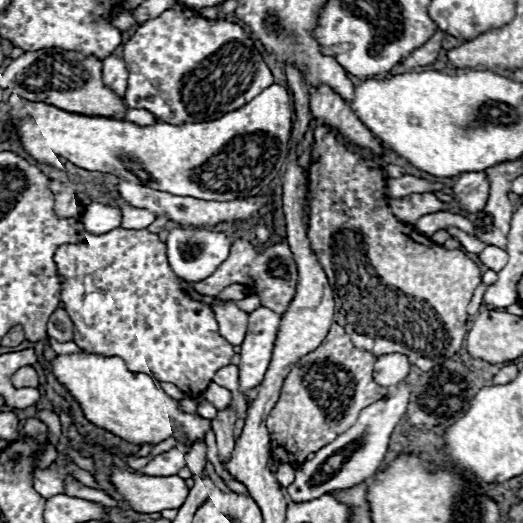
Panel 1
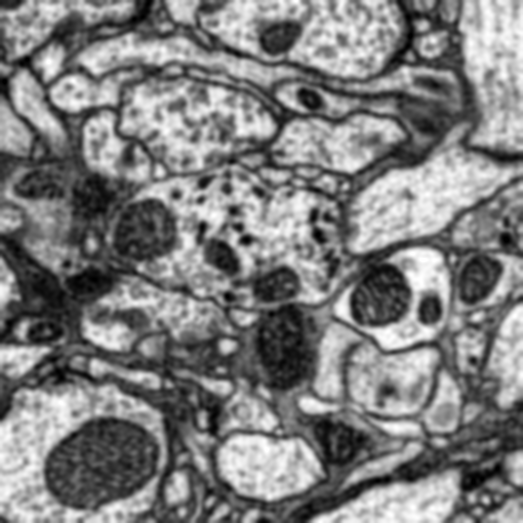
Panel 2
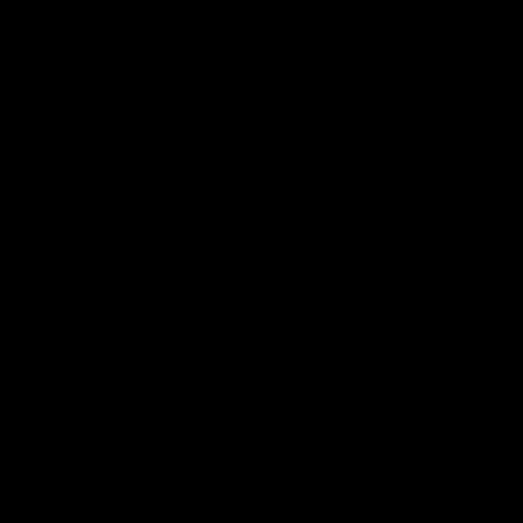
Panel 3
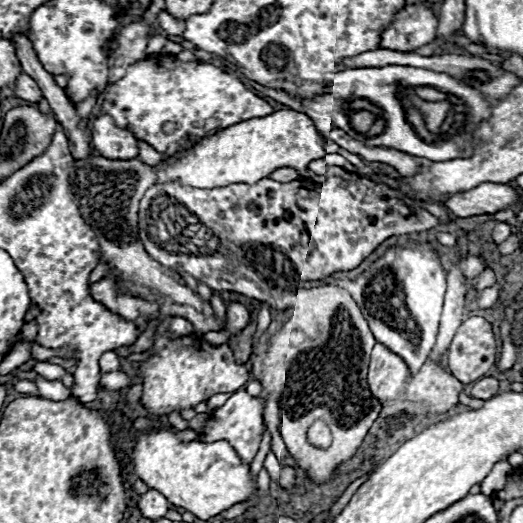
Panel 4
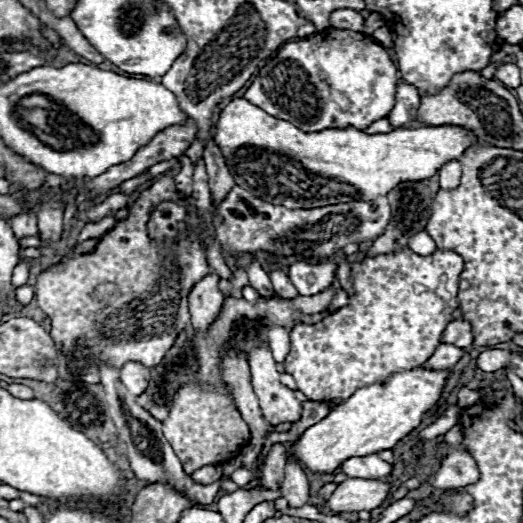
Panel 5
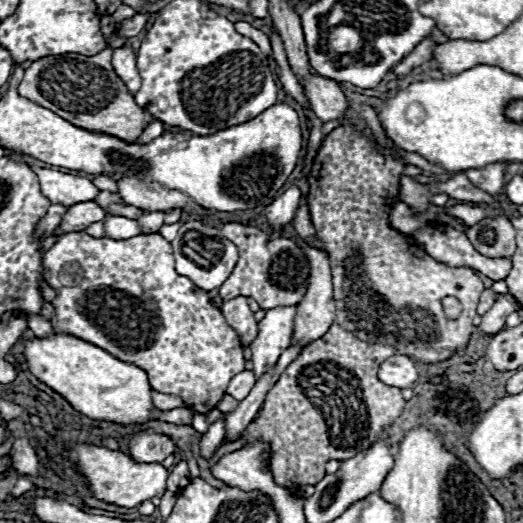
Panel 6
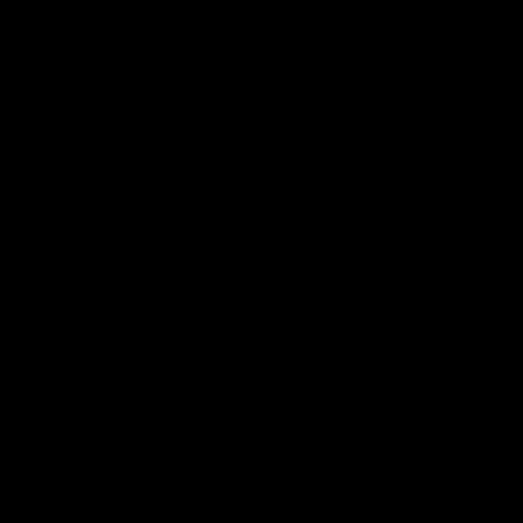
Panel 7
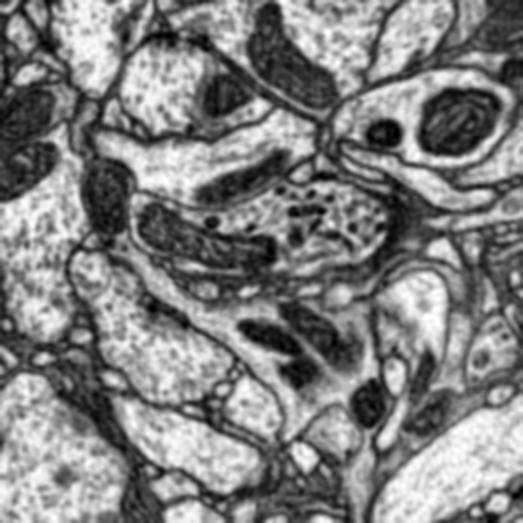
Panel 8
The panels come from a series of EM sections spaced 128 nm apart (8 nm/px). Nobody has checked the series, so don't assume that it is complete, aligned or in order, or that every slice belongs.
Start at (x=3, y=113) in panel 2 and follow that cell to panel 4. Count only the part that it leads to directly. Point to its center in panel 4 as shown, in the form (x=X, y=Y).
(x=28, y=131)

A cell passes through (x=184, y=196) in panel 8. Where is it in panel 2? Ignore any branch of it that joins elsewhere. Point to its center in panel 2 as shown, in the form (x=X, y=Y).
(x=349, y=147)

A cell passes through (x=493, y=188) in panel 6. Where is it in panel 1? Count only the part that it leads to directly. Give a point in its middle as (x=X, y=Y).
(x=472, y=190)

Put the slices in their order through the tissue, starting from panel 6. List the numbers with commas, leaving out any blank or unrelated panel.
6, 1, 5, 8, 4, 2

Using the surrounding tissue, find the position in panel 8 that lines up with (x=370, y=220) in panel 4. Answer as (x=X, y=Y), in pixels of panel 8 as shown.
(x=379, y=230)

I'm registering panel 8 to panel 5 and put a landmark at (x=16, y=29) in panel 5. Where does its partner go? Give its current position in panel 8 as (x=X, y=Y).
(x=516, y=24)

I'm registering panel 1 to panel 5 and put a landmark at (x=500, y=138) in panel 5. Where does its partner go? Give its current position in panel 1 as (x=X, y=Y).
(x=19, y=143)

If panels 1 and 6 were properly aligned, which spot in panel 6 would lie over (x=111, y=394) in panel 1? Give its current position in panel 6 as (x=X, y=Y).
(x=108, y=389)

